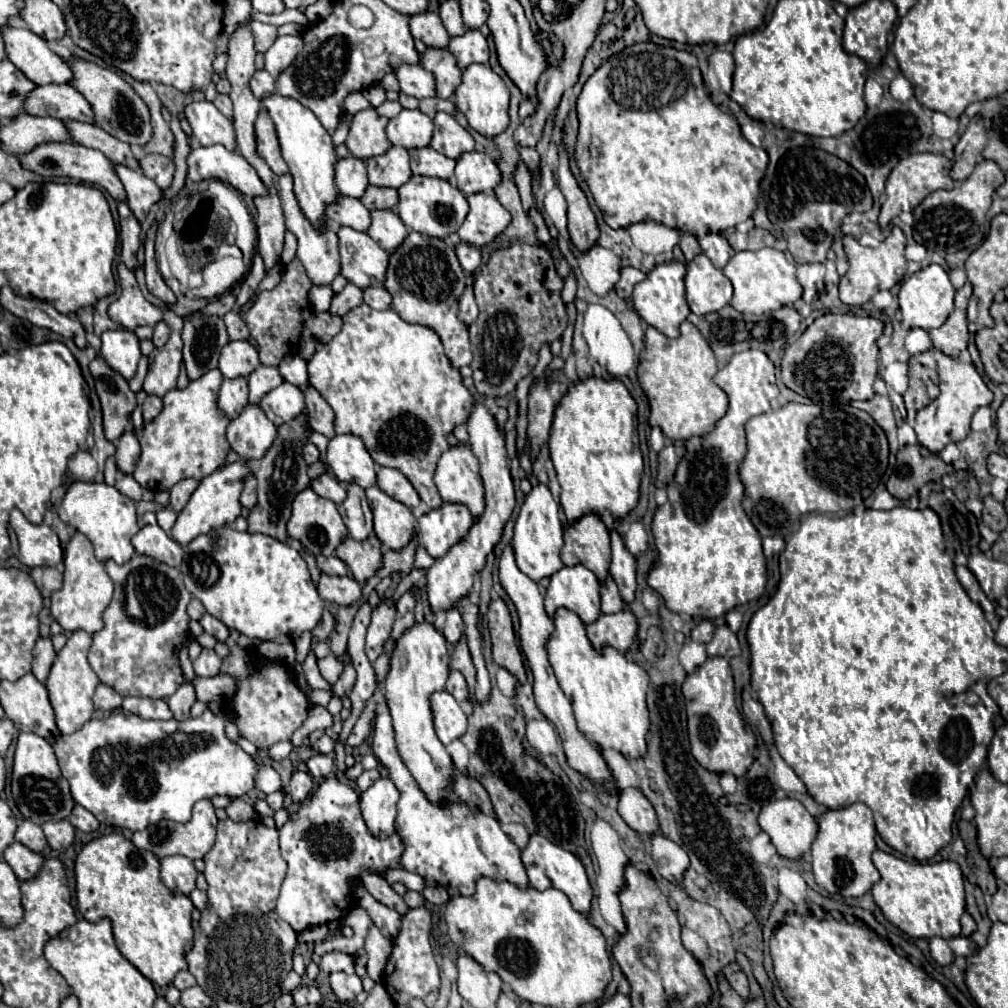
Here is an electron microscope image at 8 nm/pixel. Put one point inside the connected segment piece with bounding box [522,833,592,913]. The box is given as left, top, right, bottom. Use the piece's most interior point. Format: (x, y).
(547, 865)

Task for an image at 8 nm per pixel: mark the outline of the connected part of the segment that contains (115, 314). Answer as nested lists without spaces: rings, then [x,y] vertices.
[[[118,263],[118,279],[122,293],[108,309],[112,321],[132,331],[138,325],[156,325],[162,321],[162,311],[142,295],[134,271],[124,263]]]

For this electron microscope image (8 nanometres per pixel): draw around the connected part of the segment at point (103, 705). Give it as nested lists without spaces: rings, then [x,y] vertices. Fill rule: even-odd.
[[[100,683],[94,693],[94,707],[104,711],[116,711],[122,707],[122,697],[114,689],[108,689],[108,685]]]

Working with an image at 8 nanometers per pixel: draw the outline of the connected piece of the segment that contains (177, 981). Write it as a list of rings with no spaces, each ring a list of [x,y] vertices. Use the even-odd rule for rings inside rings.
[[[180,971],[176,977],[174,977],[174,981],[172,981],[172,985],[176,987],[176,989],[186,989],[186,987],[192,987],[196,983],[196,979],[188,973],[188,971]]]

